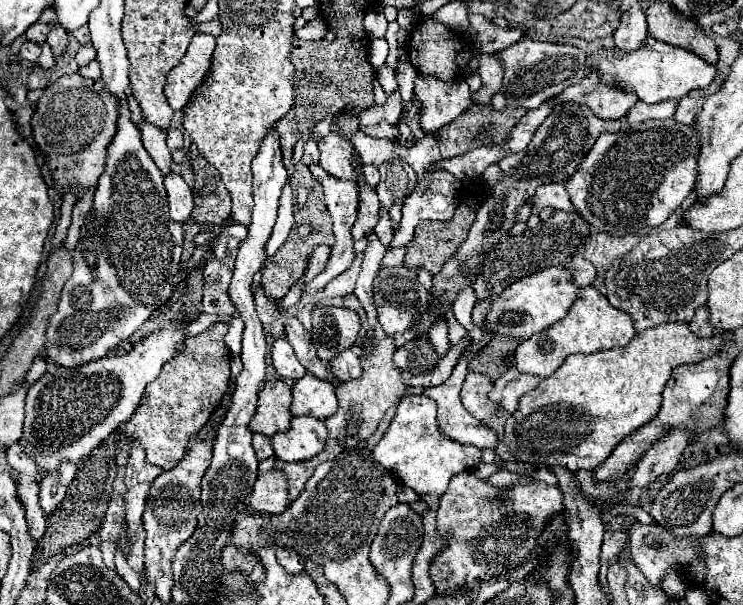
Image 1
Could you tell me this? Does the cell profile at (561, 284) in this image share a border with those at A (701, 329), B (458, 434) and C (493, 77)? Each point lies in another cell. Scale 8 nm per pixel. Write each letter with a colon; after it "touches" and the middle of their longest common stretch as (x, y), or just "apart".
A: apart
B: touches (488, 330)
C: apart

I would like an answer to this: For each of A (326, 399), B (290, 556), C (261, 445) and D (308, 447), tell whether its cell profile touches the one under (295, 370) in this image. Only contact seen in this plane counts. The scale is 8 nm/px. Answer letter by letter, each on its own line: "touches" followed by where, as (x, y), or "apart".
A: touches (299, 379)
B: apart
C: apart
D: apart

